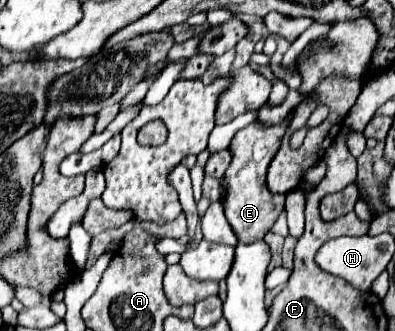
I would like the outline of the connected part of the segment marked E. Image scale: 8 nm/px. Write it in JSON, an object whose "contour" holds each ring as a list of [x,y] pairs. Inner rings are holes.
{"contour":[[[287,119],[273,125],[273,127],[263,127],[261,123],[251,123],[249,127],[241,129],[233,141],[231,141],[231,155],[233,161],[223,177],[223,185],[227,189],[227,201],[225,201],[225,217],[229,225],[233,227],[237,239],[241,243],[253,243],[265,237],[265,233],[273,227],[281,211],[285,209],[285,195],[281,193],[271,193],[265,185],[265,173],[267,165],[273,159],[273,155],[279,149],[281,137],[287,129]]]}

